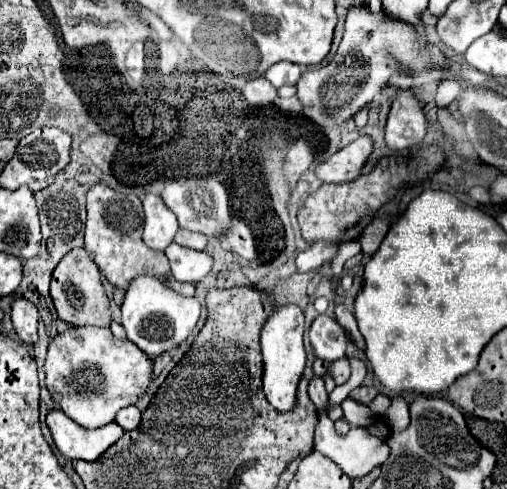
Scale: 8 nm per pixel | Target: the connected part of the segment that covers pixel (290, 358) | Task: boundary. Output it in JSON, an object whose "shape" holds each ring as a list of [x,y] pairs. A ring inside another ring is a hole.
{"shape":[[[281,304],[265,320],[261,328],[261,354],[263,354],[263,390],[267,400],[281,412],[287,412],[295,404],[297,382],[305,366],[303,348],[303,310],[295,304]]]}

